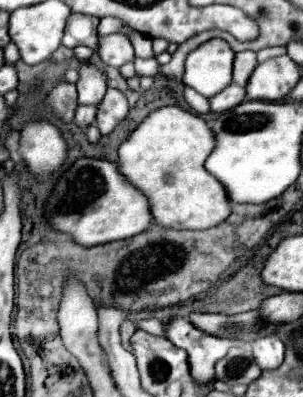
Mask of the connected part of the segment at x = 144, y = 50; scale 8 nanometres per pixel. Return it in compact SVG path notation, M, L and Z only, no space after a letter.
M132 32L132 34L128 36L128 40L132 42L138 58L150 58L150 56L152 56L152 40L150 40L148 36L144 36L144 34L140 34L140 32Z

